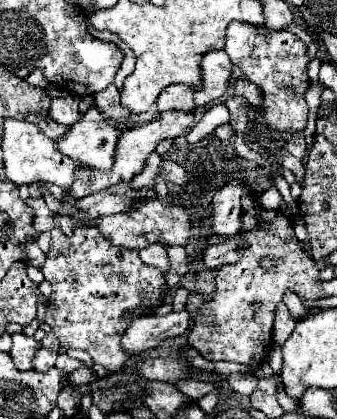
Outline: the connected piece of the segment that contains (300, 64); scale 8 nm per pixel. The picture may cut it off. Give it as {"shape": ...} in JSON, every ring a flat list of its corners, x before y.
{"shape":[[231,22,227,28,225,52,231,62,241,68,245,78,253,82,263,94,263,126,269,132,295,132,303,130,307,122,307,102,305,92,311,84,307,76,307,64,311,58,307,56,307,46,297,36,263,36,253,34,253,26]]}

